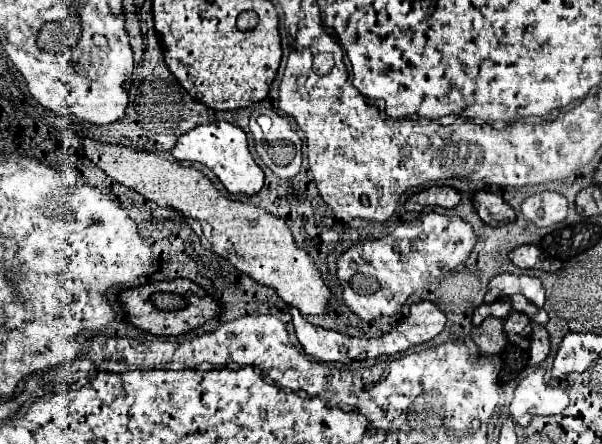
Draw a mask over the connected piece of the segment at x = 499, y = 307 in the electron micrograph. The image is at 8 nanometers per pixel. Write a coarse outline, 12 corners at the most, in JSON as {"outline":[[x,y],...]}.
{"outline":[[499,298],[491,304],[495,318],[507,316],[511,306],[507,298]]}

